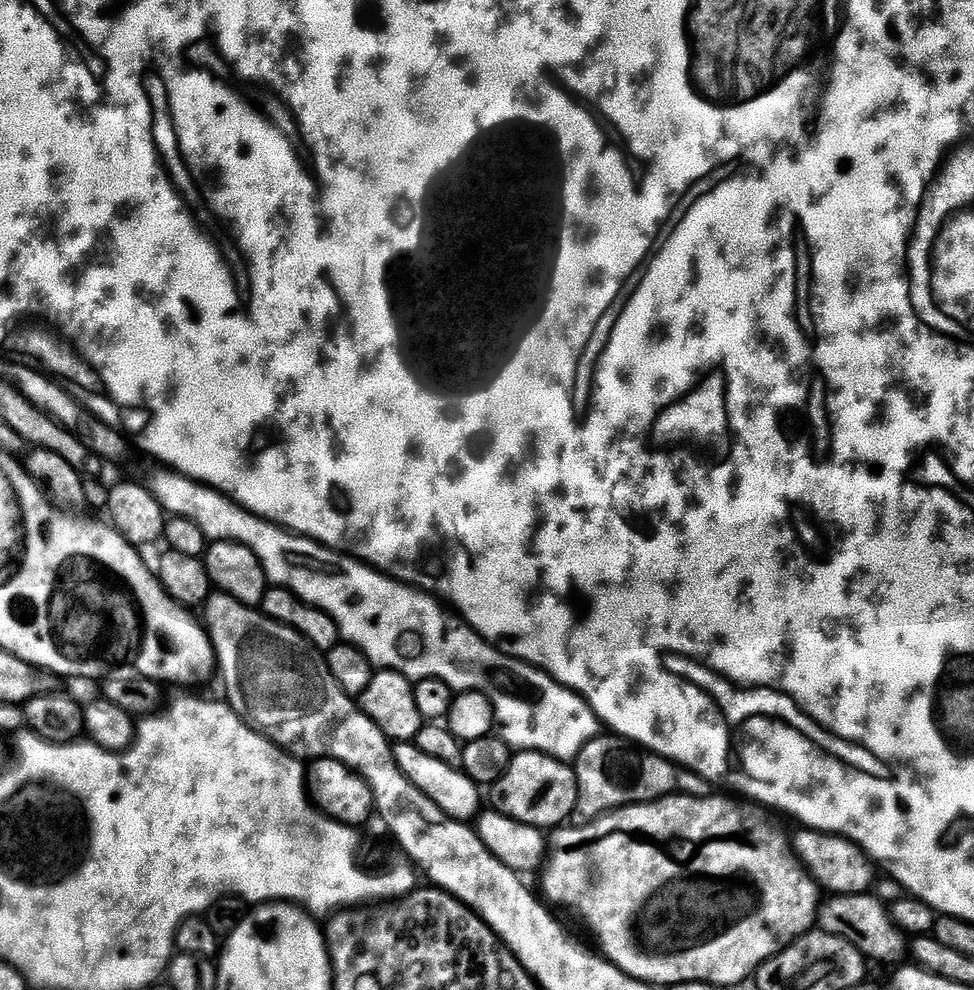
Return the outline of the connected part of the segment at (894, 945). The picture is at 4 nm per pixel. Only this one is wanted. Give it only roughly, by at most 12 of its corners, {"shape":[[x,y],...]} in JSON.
{"shape":[[874,894],[821,903],[819,931],[846,938],[869,961],[910,948]]}

